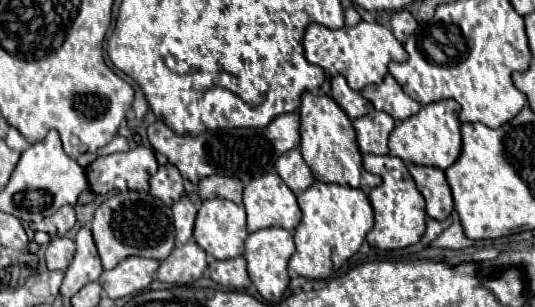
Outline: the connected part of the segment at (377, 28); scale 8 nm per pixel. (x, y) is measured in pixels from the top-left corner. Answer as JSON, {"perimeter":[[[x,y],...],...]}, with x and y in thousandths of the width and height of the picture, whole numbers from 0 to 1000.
{"perimeter":[[[673,68],[662,88],[639,88],[632,101],[621,101],[594,75],[579,75],[572,88],[564,147],[568,147],[568,179],[579,205],[598,212],[617,244],[647,251],[650,277],[662,296],[677,296],[684,277],[695,277],[695,270],[714,270],[714,257],[725,238],[729,199],[763,192],[755,147],[733,114],[725,88],[710,75],[684,75],[684,68]]]}

